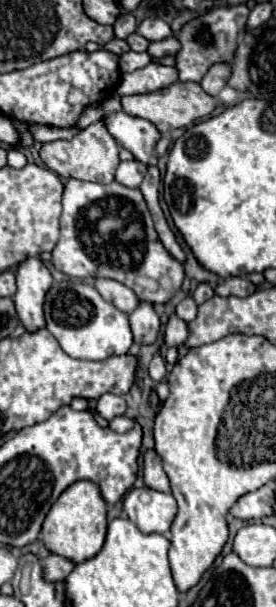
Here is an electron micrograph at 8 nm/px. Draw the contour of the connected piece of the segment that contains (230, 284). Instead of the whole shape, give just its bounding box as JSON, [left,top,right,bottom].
[215,278,257,296]

